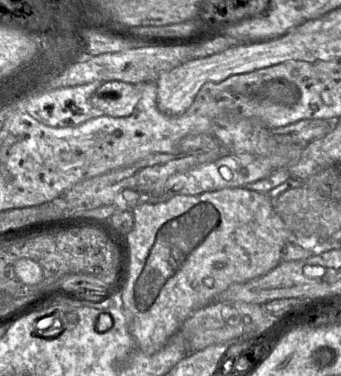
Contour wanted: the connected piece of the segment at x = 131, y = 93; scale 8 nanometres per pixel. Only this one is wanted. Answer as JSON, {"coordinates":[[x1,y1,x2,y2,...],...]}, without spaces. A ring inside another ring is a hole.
{"coordinates":[[122,81,104,82,91,95,91,104,102,115,129,116,141,98,141,85]]}

